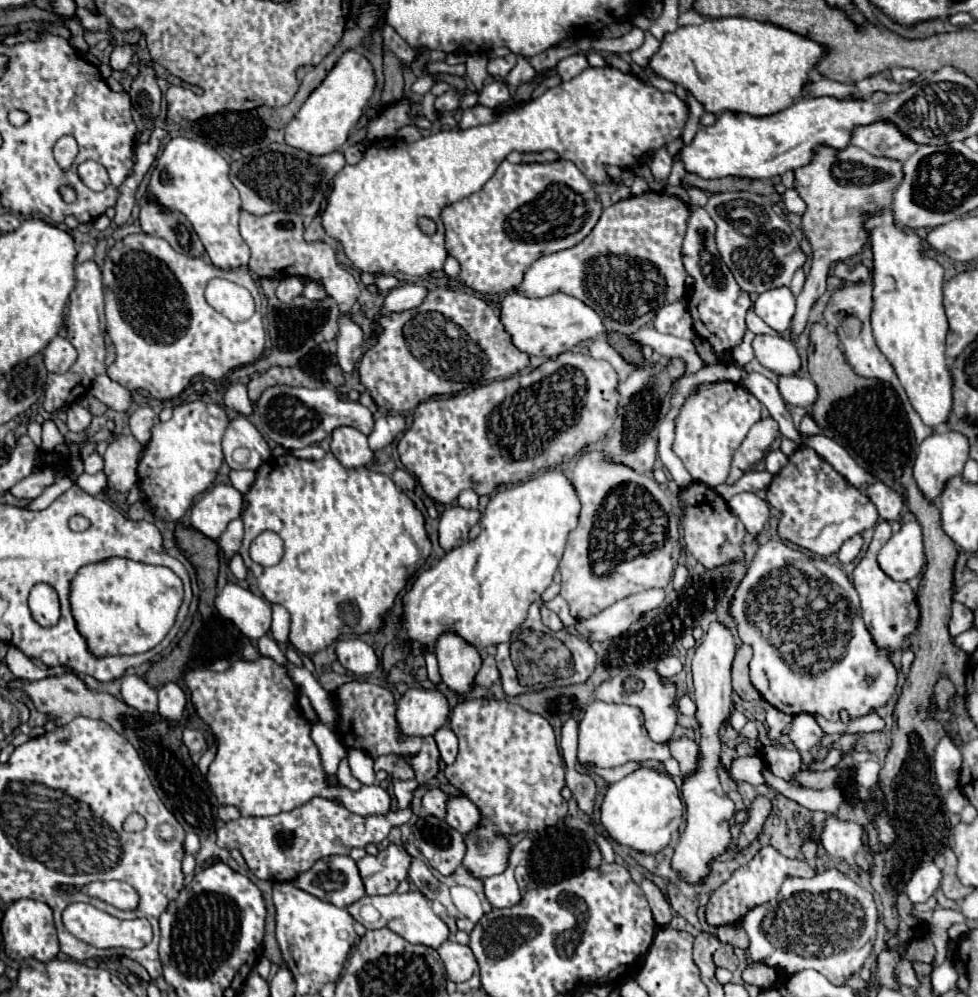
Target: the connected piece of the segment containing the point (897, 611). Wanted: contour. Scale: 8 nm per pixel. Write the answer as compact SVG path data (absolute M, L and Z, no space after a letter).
M887 521L877 523L873 541L853 571L853 585L855 585L859 599L861 599L863 621L867 625L869 633L873 635L875 643L879 647L887 647L889 651L895 651L897 647L901 647L901 643L907 635L915 633L917 621L919 621L919 607L917 607L917 599L915 599L913 589L907 583L897 583L891 577L887 577L877 563L877 553L887 543L887 537L891 537L889 523Z

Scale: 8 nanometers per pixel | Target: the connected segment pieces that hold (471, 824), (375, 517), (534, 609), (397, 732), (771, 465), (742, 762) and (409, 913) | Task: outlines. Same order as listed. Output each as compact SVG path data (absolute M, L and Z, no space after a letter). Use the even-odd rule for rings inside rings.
M451 797L447 803L445 821L461 835L469 835L477 827L481 827L481 813L467 797Z
M333 453L321 461L305 461L295 455L267 459L257 469L257 479L247 491L249 509L243 515L245 537L241 555L245 567L257 577L261 595L271 605L283 605L291 615L289 643L301 655L323 651L339 637L359 637L363 633L381 631L385 615L393 609L397 595L407 587L409 577L431 555L431 539L425 531L425 517L415 503L395 487L389 475L369 471L367 467L347 469ZM265 529L283 537L285 555L277 567L265 569L249 559L251 541Z
M533 603L533 605L529 607L529 615L527 615L527 619L525 619L525 623L523 623L521 627L531 627L533 631L551 633L551 631L541 623L541 617L539 617L539 605L537 605L537 603Z
M349 681L335 689L335 709L339 713L337 719L337 737L347 749L363 749L369 753L371 759L377 759L381 755L399 755L403 757L409 767L413 769L413 779L393 779L395 797L399 803L399 809L407 807L413 799L413 791L421 785L431 781L439 773L439 751L433 737L409 737L401 735L401 729L397 727L397 703L393 693L387 687L367 683L367 681Z
M773 449L773 451L769 451L767 457L765 457L765 467L767 467L767 471L769 471L771 475L777 475L779 469L785 467L785 463L787 463L787 457L785 457L785 453L783 453L781 449Z
M759 755L739 757L739 759L733 761L729 773L735 781L745 781L745 783L751 783L751 785L763 785L765 783L763 767L765 767L765 763L761 761Z
M409 891L409 893L403 893L403 895L399 895L399 893L391 893L391 895L365 895L365 897L361 897L359 901L355 901L353 905L347 907L347 911L353 915L355 921L361 921L359 909L361 909L363 905L367 905L367 903L373 905L373 907L381 913L381 921L383 921L383 923L365 923L369 929L387 927L387 929L391 929L393 933L401 935L401 937L403 937L405 941L409 941L409 943L427 945L427 947L433 947L433 949L437 949L437 947L439 947L443 941L447 941L447 937L449 937L447 925L431 911L431 905L429 905L427 897L425 897L423 893L419 893L419 891Z

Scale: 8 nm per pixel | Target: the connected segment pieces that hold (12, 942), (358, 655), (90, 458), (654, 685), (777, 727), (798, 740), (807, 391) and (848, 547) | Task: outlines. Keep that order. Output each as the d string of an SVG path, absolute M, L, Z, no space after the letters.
M19 899L15 901L7 911L1 921L1 933L3 933L3 943L5 943L5 953L15 959L37 959L37 961L51 961L59 953L59 939L57 931L53 925L53 911L47 903L33 901L33 899Z
M343 639L337 643L339 663L355 675L371 675L379 667L379 659L365 641L361 639Z
M97 451L89 453L89 455L83 459L83 469L85 469L87 473L97 473L97 471L101 471L101 469L103 469L103 457L101 457Z
M637 669L637 671L623 671L615 679L601 683L595 691L595 699L605 703L627 703L635 705L643 711L645 729L655 743L667 743L675 731L675 699L677 699L677 685L667 683L655 669Z
M771 707L767 711L767 721L769 721L769 725L773 725L773 731L769 731L769 737L771 737L771 741L777 741L781 731L791 723L791 717L781 713L781 711L777 711L775 707Z
M795 715L793 717L789 737L799 751L811 751L821 741L823 735L825 733L813 715Z
M799 375L779 377L777 387L781 391L781 397L789 405L809 409L817 401L817 387L815 387L815 383L811 379L803 379Z
M861 535L851 537L851 539L849 539L849 541L845 541L845 543L843 543L843 547L839 549L839 553L837 553L839 561L841 561L843 565L851 563L851 561L861 553L861 547L863 547L863 539L861 539Z

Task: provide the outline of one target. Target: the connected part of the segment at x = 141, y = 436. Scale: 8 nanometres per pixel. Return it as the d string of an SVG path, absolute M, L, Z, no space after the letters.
M139 407L131 417L129 417L129 429L133 437L145 445L149 441L149 429L159 421L157 413L151 407Z

